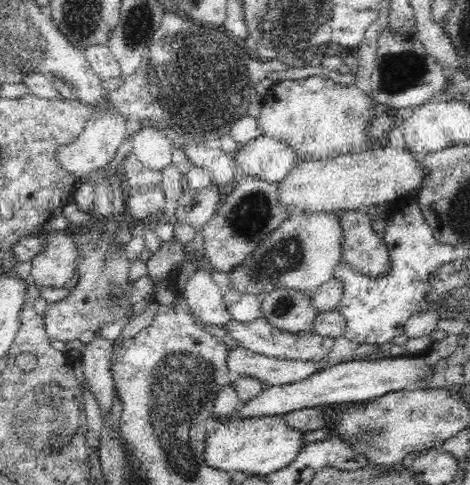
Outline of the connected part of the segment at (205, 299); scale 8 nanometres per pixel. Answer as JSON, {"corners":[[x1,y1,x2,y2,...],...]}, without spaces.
{"corners":[[198,269,186,281,184,287,185,301,203,324,222,328,227,321,231,321,229,310,223,302,225,289,213,281,210,272]]}

